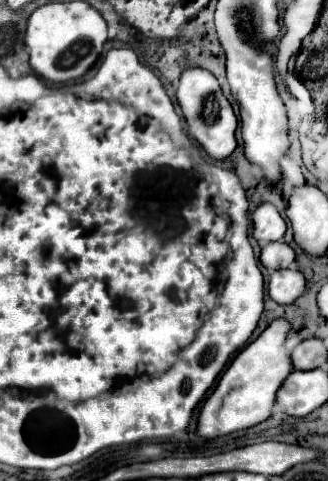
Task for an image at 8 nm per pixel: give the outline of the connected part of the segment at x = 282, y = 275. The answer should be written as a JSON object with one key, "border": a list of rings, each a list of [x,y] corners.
{"border":[[[281,269],[269,279],[269,297],[279,305],[293,303],[305,291],[305,277],[299,271]]]}

